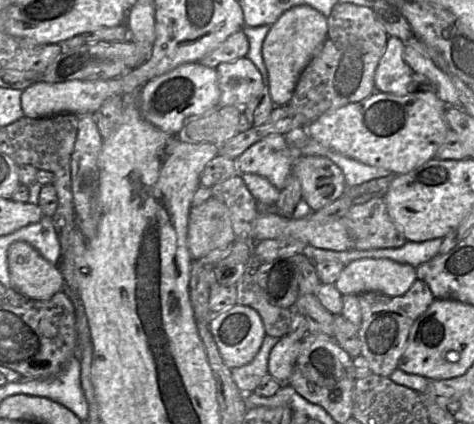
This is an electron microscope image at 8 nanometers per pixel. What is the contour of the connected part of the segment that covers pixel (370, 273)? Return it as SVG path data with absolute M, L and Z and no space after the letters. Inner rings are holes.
M365 258L345 265L334 285L343 296L368 292L401 296L416 280L416 268L412 265L386 258Z

